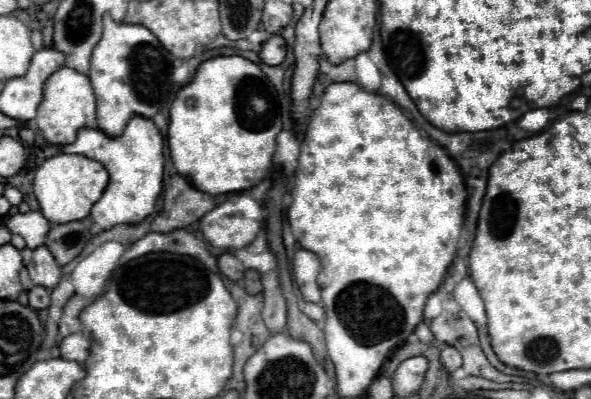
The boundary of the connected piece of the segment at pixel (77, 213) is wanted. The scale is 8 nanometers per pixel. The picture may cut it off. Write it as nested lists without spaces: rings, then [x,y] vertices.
[[[57,154],[47,158],[35,172],[33,192],[39,200],[43,216],[53,224],[67,224],[73,220],[83,220],[89,216],[93,204],[101,198],[107,188],[109,172],[97,160],[81,154]]]

